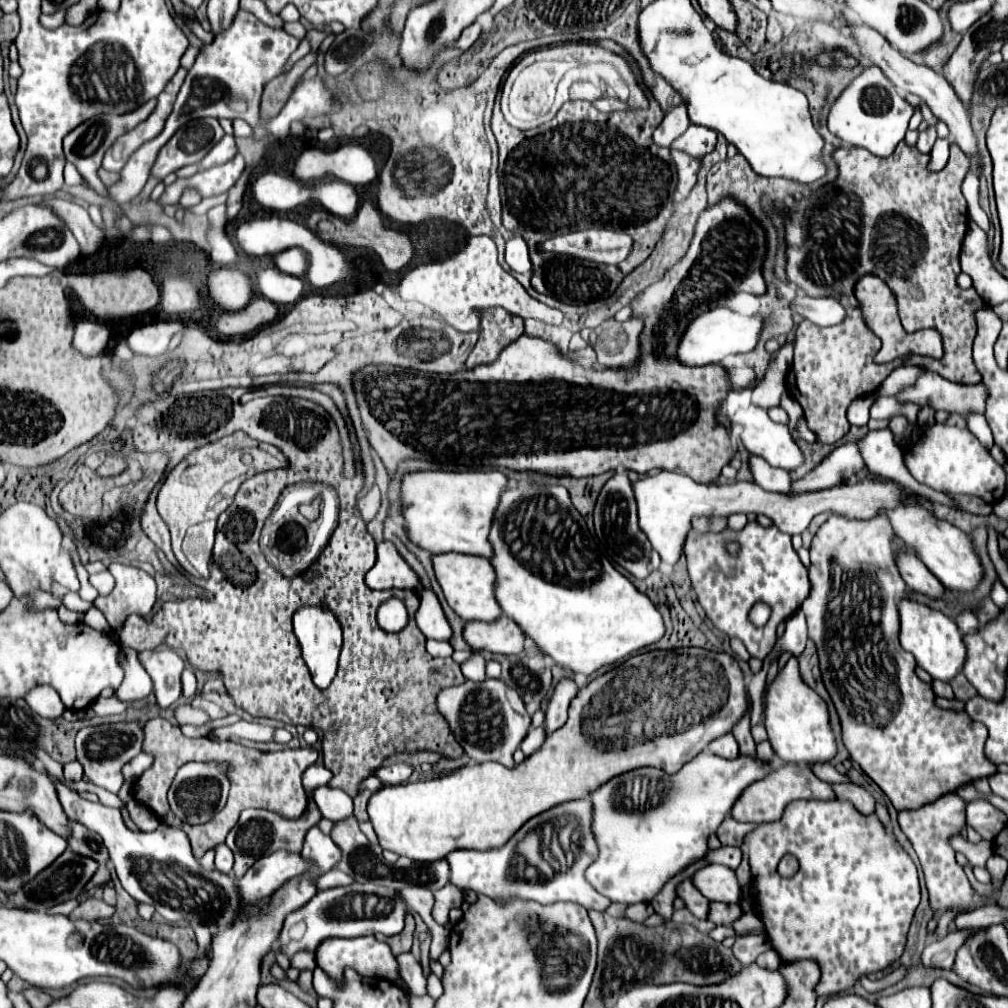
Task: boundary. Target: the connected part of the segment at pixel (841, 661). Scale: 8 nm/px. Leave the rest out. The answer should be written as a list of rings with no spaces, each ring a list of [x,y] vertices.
[[[831,515],[815,533],[809,547],[811,595],[801,605],[801,611],[807,617],[807,635],[817,647],[823,685],[839,715],[843,745],[851,759],[883,789],[893,807],[905,811],[925,807],[967,783],[991,777],[997,773],[997,765],[983,753],[987,729],[979,721],[973,721],[965,711],[935,707],[931,685],[917,677],[913,655],[899,645],[897,599],[905,595],[907,585],[899,577],[895,565],[897,549],[907,547],[893,535],[887,519],[857,521]]]

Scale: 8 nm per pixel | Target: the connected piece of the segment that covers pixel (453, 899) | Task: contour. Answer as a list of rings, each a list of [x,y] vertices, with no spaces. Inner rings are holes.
[[[447,883],[443,889],[434,891],[435,904],[433,905],[433,919],[439,925],[445,925],[449,919],[449,911],[457,907],[463,899],[463,891],[451,883]]]

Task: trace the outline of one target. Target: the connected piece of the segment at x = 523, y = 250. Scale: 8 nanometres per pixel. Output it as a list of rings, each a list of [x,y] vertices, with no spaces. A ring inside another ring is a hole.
[[[515,235],[507,241],[505,245],[505,261],[507,265],[523,275],[531,273],[531,261],[529,261],[529,251],[527,251],[527,243],[523,241],[523,237]]]

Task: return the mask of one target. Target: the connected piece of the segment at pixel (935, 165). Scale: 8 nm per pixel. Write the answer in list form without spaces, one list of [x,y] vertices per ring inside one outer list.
[[[937,139],[935,147],[931,149],[931,163],[929,163],[929,169],[931,171],[941,171],[945,167],[949,159],[949,141],[945,139]]]

